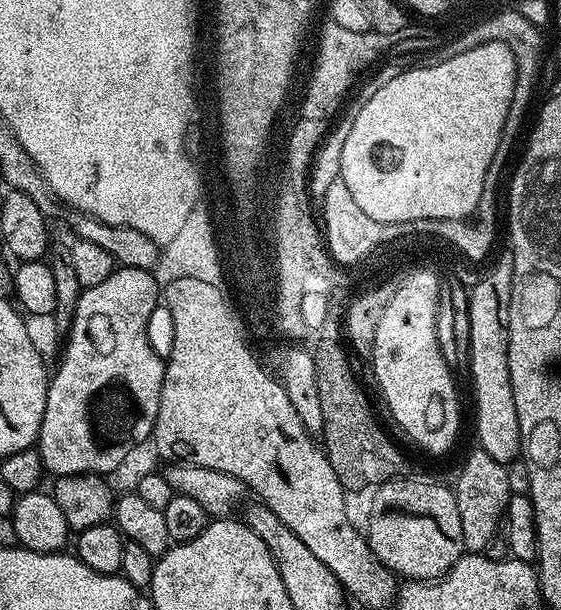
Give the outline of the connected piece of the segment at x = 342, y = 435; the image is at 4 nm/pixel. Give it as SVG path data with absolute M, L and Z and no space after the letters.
M329 318L318 329L317 336L320 337L316 340L314 355L318 374L318 398L322 398L322 447L328 455L330 466L338 470L338 482L349 493L360 492L363 488L375 489L390 480L390 474L400 471L400 456L393 451L397 441L380 429L380 424L368 405L368 396L360 389L360 384L352 373L349 353L342 343L341 321Z

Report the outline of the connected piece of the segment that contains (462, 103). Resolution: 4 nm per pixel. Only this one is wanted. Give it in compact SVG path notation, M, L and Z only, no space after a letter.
M486 42L482 46L462 50L462 54L454 58L446 58L446 62L438 62L434 66L409 67L406 74L389 76L379 86L381 88L371 89L370 102L362 107L354 119L354 126L351 127L342 149L341 168L338 175L339 179L346 182L346 190L350 190L350 198L358 202L362 214L376 216L376 220L382 223L400 223L414 222L416 219L440 220L444 216L450 220L461 220L462 214L476 211L478 202L482 198L487 170L494 161L495 150L498 148L499 139L502 138L502 128L506 123L507 111L510 110L510 102L514 98L516 89L516 63L510 46L506 46L506 42Z

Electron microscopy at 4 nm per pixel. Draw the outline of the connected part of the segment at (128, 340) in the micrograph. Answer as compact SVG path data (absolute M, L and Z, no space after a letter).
M117 267L111 274L110 278L106 278L106 282L98 282L98 286L90 286L83 289L78 298L78 306L74 310L74 320L72 329L68 331L64 353L60 356L60 365L54 368L48 381L48 397L46 398L46 410L42 414L42 426L40 427L40 435L38 437L38 451L42 462L44 463L45 473L57 476L73 476L74 474L109 474L128 456L128 448L132 448L135 444L146 441L152 435L152 428L156 424L156 415L158 414L158 402L160 401L160 391L164 385L164 369L165 361L158 353L152 349L152 344L148 341L148 323L152 320L152 315L156 312L156 304L161 303L162 288L158 283L157 277L146 269Z

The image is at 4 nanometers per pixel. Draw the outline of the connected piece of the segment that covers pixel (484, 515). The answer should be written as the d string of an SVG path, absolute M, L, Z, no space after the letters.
M473 450L460 468L460 477L454 483L458 518L462 518L462 538L469 553L483 553L486 542L498 535L508 511L508 470L505 465L494 462L490 454Z

